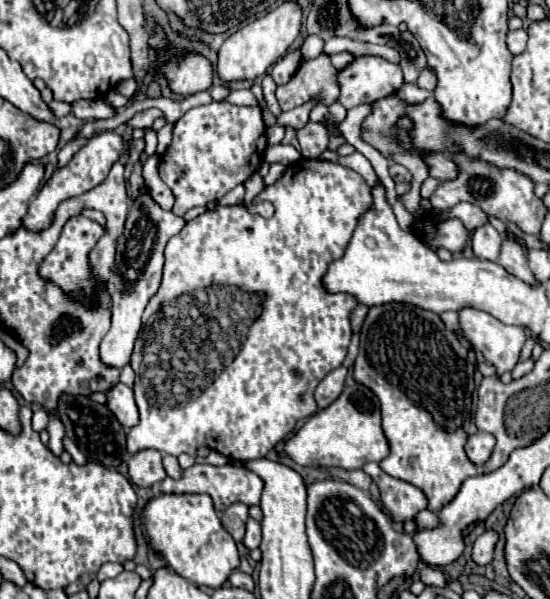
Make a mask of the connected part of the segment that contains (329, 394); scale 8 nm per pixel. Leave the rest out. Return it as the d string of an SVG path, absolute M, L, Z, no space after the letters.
M337 367L321 379L321 383L315 389L315 401L317 401L319 409L325 409L341 395L345 375L347 375L347 367Z

